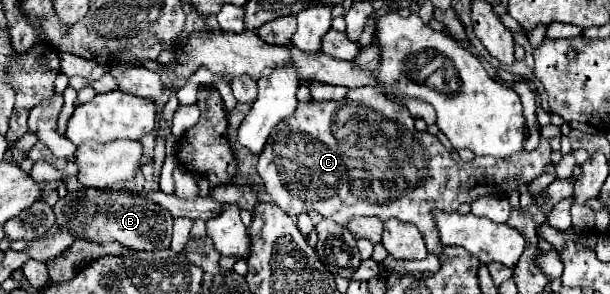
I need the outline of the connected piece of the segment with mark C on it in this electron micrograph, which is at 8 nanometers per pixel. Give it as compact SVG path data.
M360 86L348 90L346 98L336 102L300 102L296 112L272 130L268 144L258 158L258 174L270 198L288 216L300 216L316 210L324 218L332 218L338 224L346 224L352 216L378 216L382 220L398 218L402 222L414 222L420 226L428 250L440 256L444 246L438 226L434 224L434 210L456 212L462 202L472 204L480 196L518 192L522 184L538 178L550 162L552 148L544 136L540 136L536 150L522 150L522 154L514 154L514 158L474 158L472 162L454 160L436 136L414 128L414 118L406 108L390 102L390 98L374 86Z

